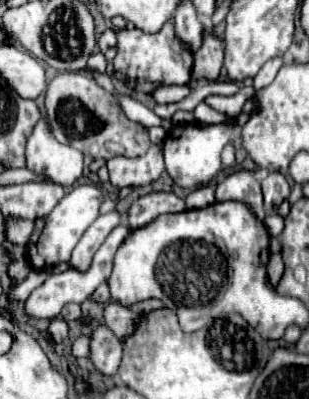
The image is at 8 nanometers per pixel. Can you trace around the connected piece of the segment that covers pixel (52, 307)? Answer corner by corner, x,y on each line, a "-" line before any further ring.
119,225
117,229
113,229
113,233
105,239
105,243
97,249
97,253
93,255
93,261
89,265
87,271
79,273
77,269
69,269
65,273
51,273
47,277
47,281
43,285
39,285
31,295
29,299
25,301
25,313
29,317
35,317
35,319
53,319
61,313
61,309
67,305
67,303
83,303
87,299
91,299
91,295
95,293
95,289
105,283
111,275
111,269
113,269
113,257
115,257
115,251
119,249
119,245
125,241
125,237
129,235
129,229
125,225

